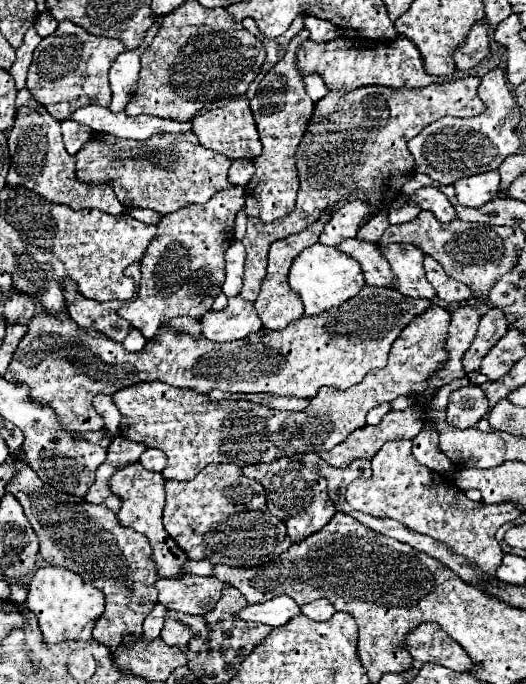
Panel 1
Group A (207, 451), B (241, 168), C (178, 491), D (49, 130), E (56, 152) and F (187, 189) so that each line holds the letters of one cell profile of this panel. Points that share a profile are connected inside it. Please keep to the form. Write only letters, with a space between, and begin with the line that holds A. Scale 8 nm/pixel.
A
B
C
D E
F

